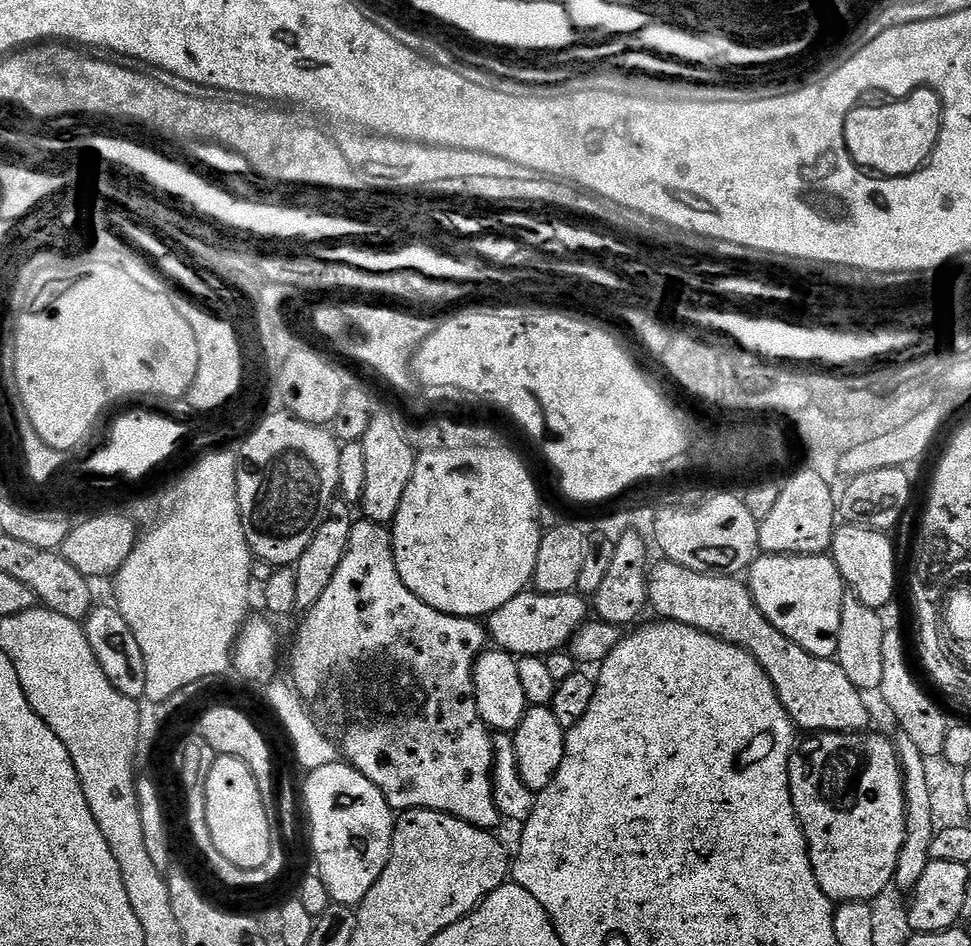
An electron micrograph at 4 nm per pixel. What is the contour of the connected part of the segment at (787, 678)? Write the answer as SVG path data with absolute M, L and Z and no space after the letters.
M661 559L659 563L657 568L655 565L651 569L648 578L648 602L651 611L656 611L660 615L657 617L665 621L697 628L722 642L733 644L749 652L762 666L762 670L766 670L786 714L797 729L805 728L805 733L819 734L821 732L862 732L869 727L868 704L864 701L867 700L865 693L856 688L854 682L850 682L850 678L846 678L842 666L837 664L835 659L818 658L802 650L802 646L790 642L786 634L778 631L766 618L766 614L758 610L752 591L743 579L732 574L690 570L686 566L678 566L673 560Z

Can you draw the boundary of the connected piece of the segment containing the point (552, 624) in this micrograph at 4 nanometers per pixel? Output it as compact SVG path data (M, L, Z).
M525 590L510 598L506 606L498 606L498 610L494 610L492 615L487 617L486 631L489 641L501 652L508 652L517 658L545 657L568 646L572 636L584 625L589 616L589 601L575 591L546 594Z

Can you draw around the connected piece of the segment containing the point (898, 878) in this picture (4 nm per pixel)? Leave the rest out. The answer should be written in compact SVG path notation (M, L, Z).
M900 734L895 737L894 743L896 753L900 759L900 769L904 779L904 801L906 802L906 834L902 842L902 850L898 854L898 866L894 877L895 887L900 887L904 894L911 893L912 889L918 886L918 878L922 878L922 873L926 871L926 866L932 860L930 846L934 842L937 828L932 821L931 811L936 800L932 796L928 787L922 750L918 750L918 745L911 738Z

